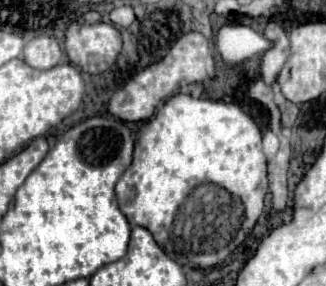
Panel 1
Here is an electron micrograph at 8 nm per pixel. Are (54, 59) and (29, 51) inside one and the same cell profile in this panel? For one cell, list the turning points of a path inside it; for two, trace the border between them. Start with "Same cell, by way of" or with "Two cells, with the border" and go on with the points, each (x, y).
Same cell, by way of (41, 61)

